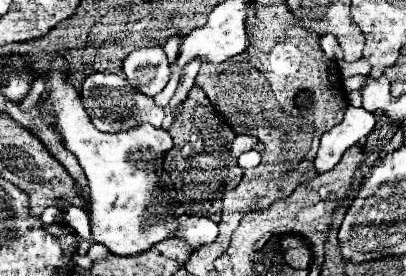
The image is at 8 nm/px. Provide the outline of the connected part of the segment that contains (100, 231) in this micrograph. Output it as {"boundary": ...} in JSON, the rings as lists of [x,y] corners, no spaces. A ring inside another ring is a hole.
{"boundary":[[[60,57],[54,59],[52,71],[44,75],[44,81],[46,81],[44,91],[46,97],[38,105],[42,107],[46,119],[56,119],[56,131],[62,135],[66,149],[76,155],[88,179],[90,187],[88,217],[92,225],[94,243],[102,243],[112,255],[132,257],[148,251],[148,247],[172,235],[186,239],[188,243],[192,243],[192,247],[200,247],[216,239],[218,235],[216,223],[206,217],[184,214],[177,217],[176,221],[174,211],[176,201],[172,199],[170,189],[162,191],[164,187],[162,159],[172,147],[172,137],[168,131],[156,129],[152,125],[140,125],[136,129],[120,133],[98,131],[92,125],[76,89],[66,81],[64,59]],[[48,109],[54,111],[54,117],[48,115]],[[158,157],[160,165],[156,163]]]}

